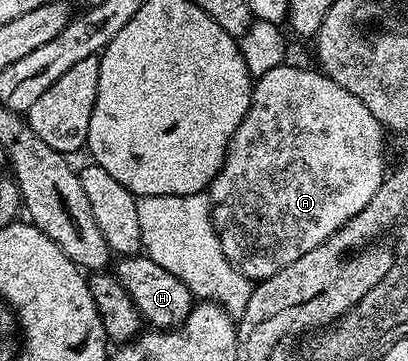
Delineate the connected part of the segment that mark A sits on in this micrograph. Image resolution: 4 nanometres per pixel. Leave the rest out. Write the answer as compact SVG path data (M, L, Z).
M287 62L276 66L276 70L268 70L268 74L259 76L253 81L248 114L244 114L244 122L240 122L228 146L222 169L216 174L216 178L210 183L208 189L210 221L214 223L214 229L220 238L220 246L228 262L232 262L249 280L255 282L267 280L284 266L296 262L296 258L304 258L308 250L316 250L320 242L324 242L332 234L336 234L340 226L356 218L356 214L360 214L360 210L364 210L364 206L372 202L372 194L376 194L376 190L381 186L388 172L386 160L382 157L382 135L384 135L382 123L372 114L372 110L368 110L368 106L364 106L364 102L360 102L360 98L356 98L356 94L348 94L344 86L336 86L332 78L323 76L321 71L311 68L297 68L293 62Z

